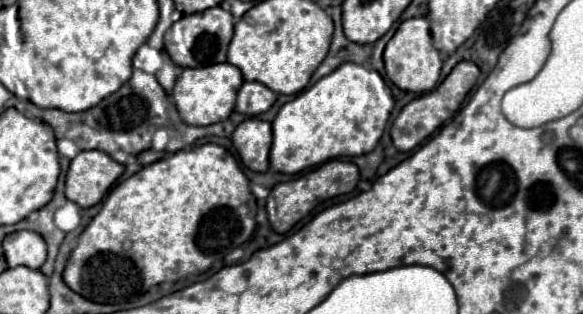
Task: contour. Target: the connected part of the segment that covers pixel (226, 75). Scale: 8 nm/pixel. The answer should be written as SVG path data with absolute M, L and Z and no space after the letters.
M229 63L185 69L173 87L173 101L181 121L187 125L213 125L225 121L235 107L235 95L241 85L243 85L241 71Z

